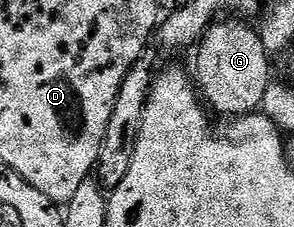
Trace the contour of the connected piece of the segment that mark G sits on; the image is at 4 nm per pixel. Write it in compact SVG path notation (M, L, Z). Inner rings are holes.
M244 20L217 21L208 27L195 51L194 85L203 105L213 115L225 114L228 120L259 111L270 85L269 52L262 44L259 33L253 27L251 30L248 25Z

